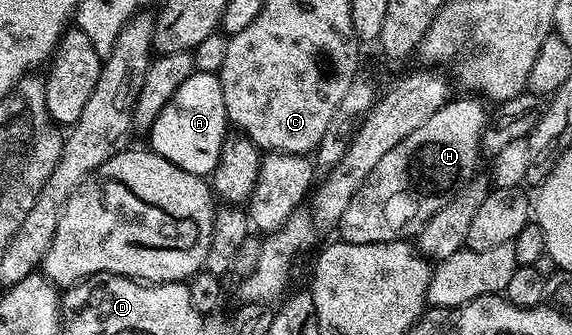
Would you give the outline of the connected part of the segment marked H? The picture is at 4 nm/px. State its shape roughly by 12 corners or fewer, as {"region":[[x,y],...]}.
{"region":[[448,100],[401,138],[337,225],[418,237],[476,176],[488,109]]}

